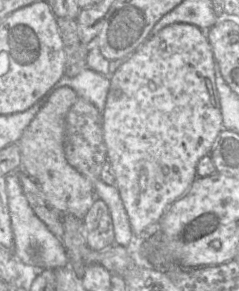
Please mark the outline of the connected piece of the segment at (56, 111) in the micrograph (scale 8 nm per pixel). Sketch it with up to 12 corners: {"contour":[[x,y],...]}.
{"contour":[[56,89],[23,132],[21,167],[62,215],[83,220],[94,185],[66,160],[78,95]]}

